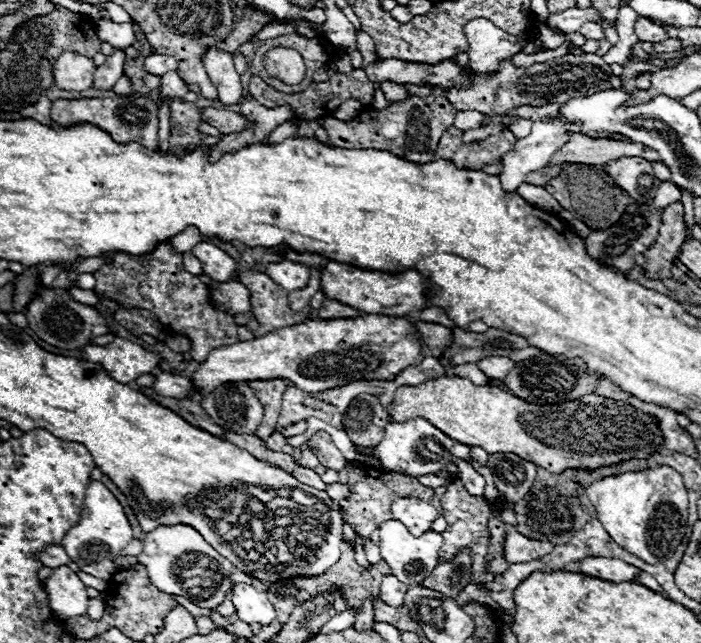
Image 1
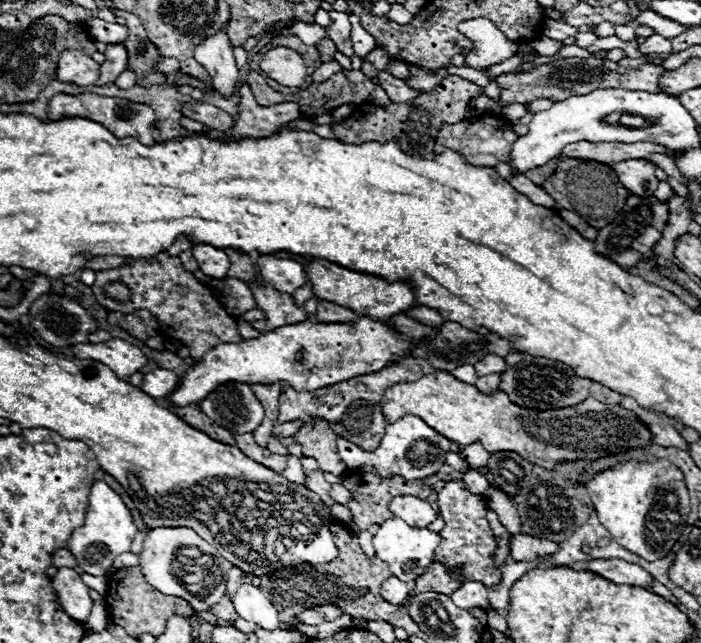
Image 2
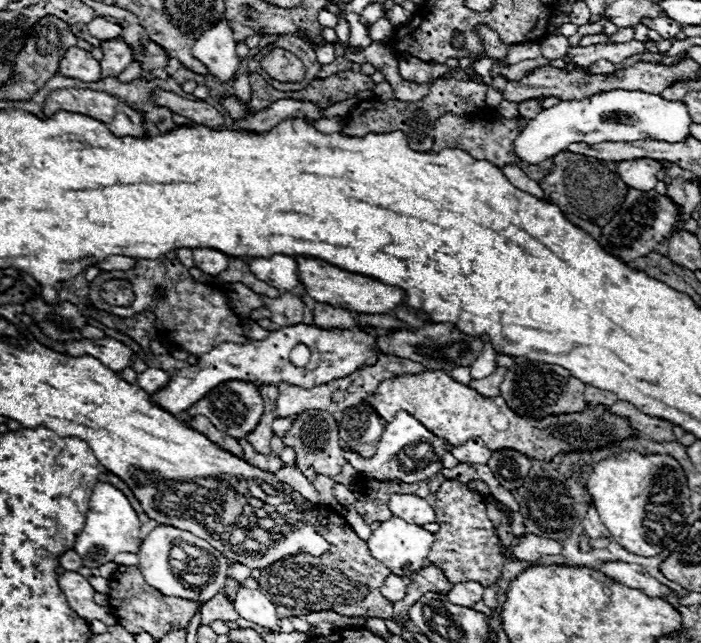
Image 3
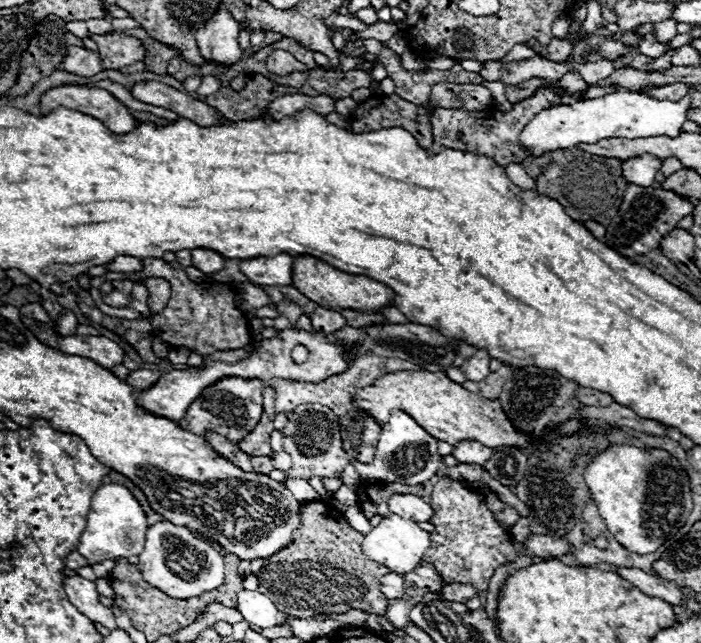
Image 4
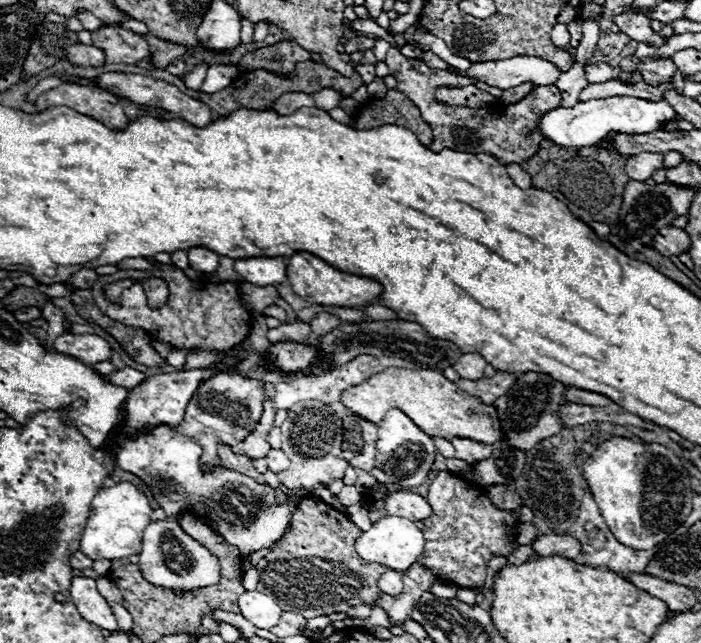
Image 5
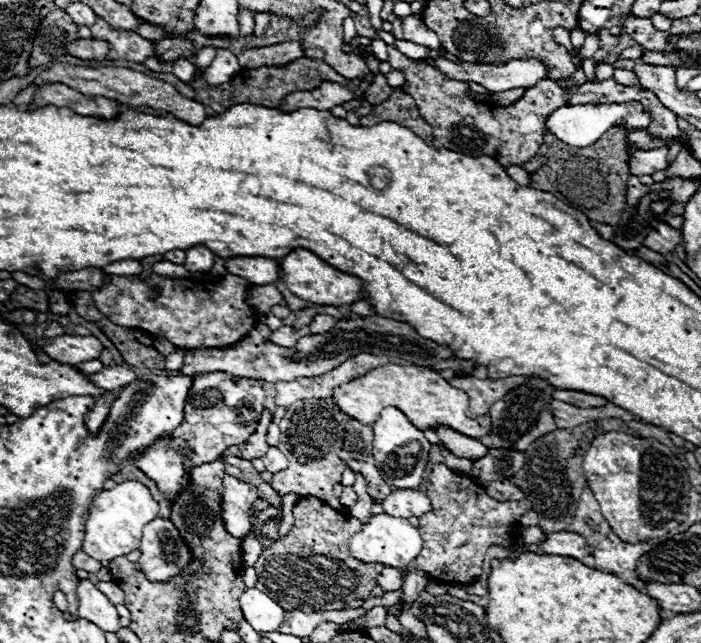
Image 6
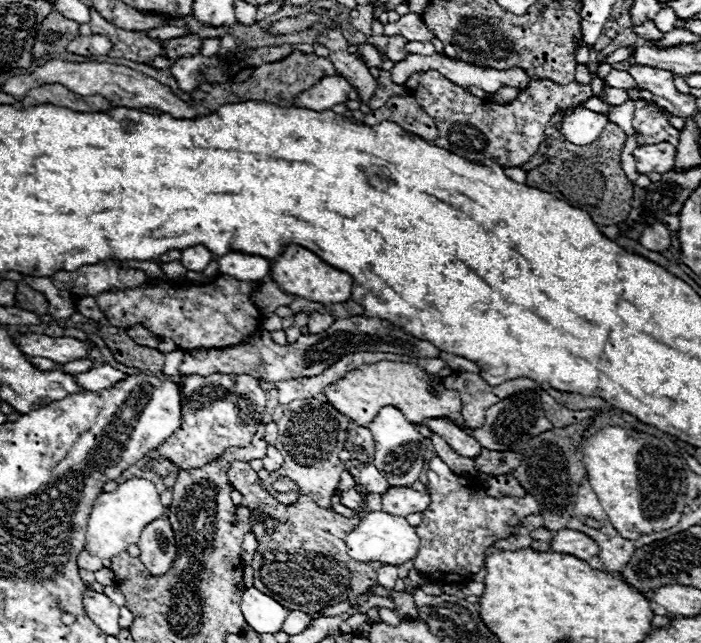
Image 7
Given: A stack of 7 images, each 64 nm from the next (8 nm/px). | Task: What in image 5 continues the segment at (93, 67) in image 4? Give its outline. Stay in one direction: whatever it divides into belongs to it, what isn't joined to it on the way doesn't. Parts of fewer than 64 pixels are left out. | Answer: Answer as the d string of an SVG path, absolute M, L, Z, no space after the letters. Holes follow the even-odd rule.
M74 44L66 50L66 58L72 64L80 64L80 66L102 66L104 64L104 50L98 46L86 46L86 44Z

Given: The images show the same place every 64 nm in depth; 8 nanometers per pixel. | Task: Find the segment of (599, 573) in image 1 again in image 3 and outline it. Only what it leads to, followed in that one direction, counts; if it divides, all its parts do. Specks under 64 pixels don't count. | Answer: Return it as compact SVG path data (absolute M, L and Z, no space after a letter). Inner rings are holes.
M604 562L602 566L598 566L600 572L604 572L606 576L612 576L614 580L618 580L620 584L626 584L630 588L640 588L642 592L646 592L648 596L654 598L668 598L674 592L670 588L666 588L664 584L660 584L656 578L652 578L644 568L640 568L638 564L626 564L626 562Z

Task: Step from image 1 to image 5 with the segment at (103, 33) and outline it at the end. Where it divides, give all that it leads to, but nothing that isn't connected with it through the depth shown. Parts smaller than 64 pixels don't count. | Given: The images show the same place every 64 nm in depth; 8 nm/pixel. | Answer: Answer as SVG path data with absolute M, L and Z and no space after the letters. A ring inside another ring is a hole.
M82 10L82 12L76 12L76 18L82 22L82 26L86 28L86 30L96 30L96 28L100 28L102 26L102 20L100 18L96 18L92 12L88 12L88 10Z

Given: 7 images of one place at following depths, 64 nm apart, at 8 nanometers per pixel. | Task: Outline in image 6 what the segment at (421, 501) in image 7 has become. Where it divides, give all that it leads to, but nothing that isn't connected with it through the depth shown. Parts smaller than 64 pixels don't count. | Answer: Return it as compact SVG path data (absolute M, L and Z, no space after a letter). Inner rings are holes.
M392 490L390 496L382 500L382 508L390 516L422 516L424 512L430 512L430 498L424 492L418 490Z

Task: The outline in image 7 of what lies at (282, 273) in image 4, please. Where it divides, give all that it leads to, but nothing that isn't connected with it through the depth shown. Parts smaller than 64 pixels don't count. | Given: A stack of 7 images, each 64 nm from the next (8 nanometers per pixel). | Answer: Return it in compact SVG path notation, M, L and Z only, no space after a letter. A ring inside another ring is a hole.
M228 252L218 258L220 274L232 276L242 282L262 280L270 274L270 260L262 256L246 256L244 252Z

